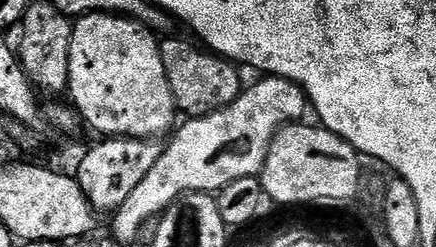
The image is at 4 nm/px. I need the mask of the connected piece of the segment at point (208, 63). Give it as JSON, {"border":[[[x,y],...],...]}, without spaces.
{"border":[[[184,39],[159,40],[162,69],[166,69],[166,81],[176,102],[176,110],[188,119],[197,119],[230,106],[240,95],[242,82],[240,83],[241,68],[237,64],[225,59],[223,55],[192,43],[187,43]]]}

